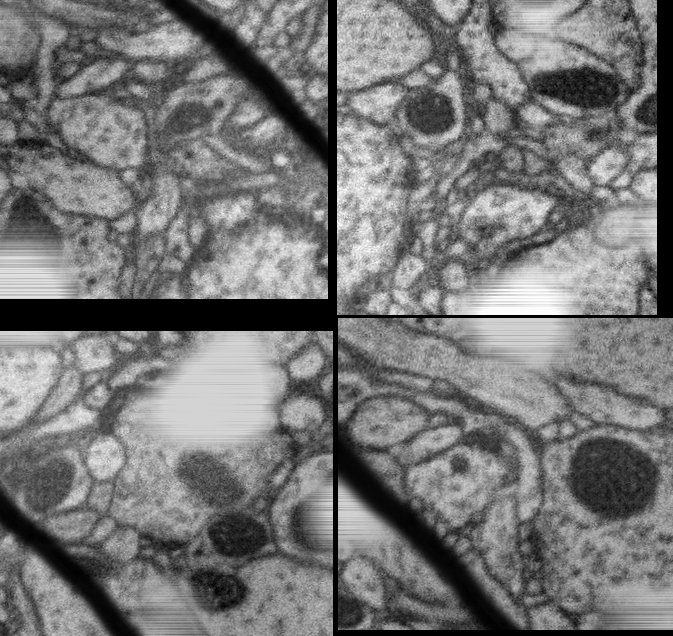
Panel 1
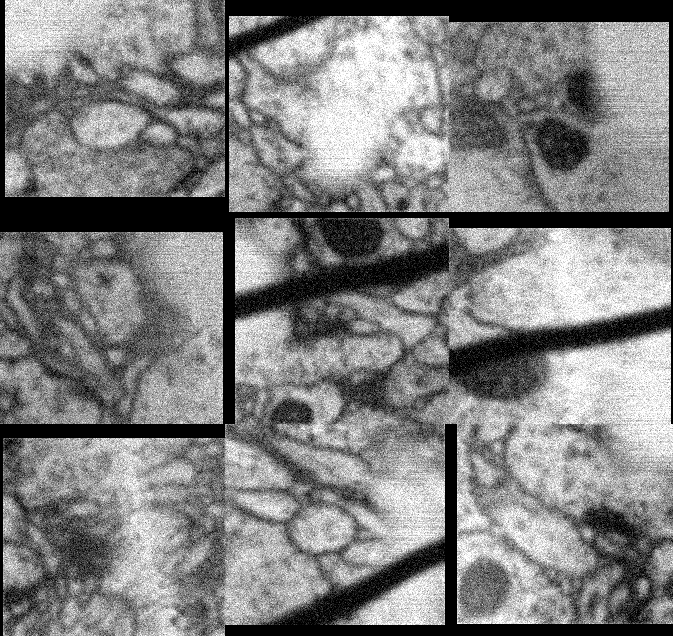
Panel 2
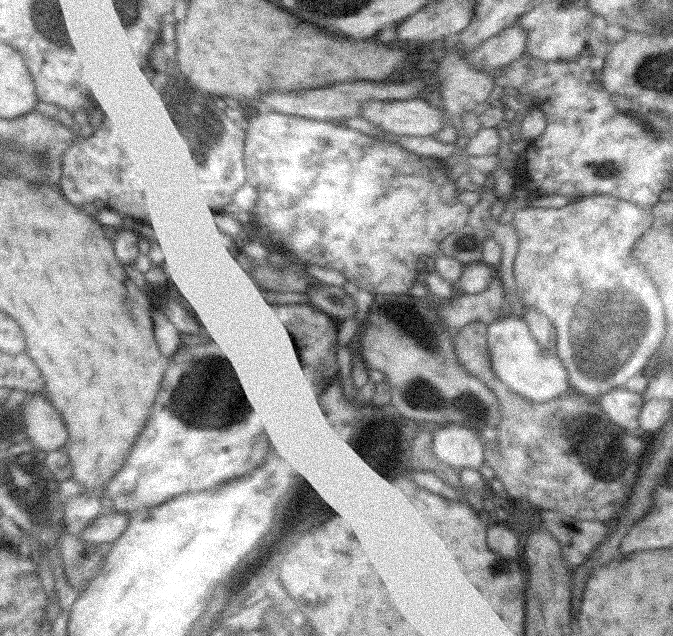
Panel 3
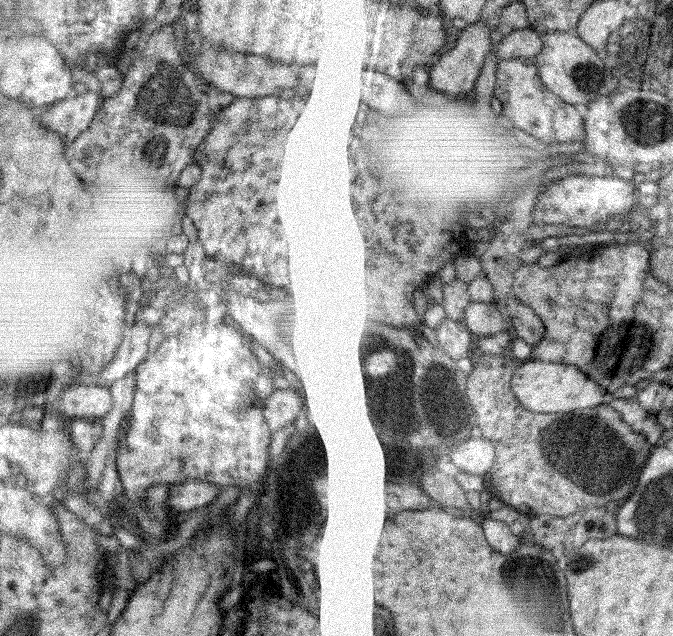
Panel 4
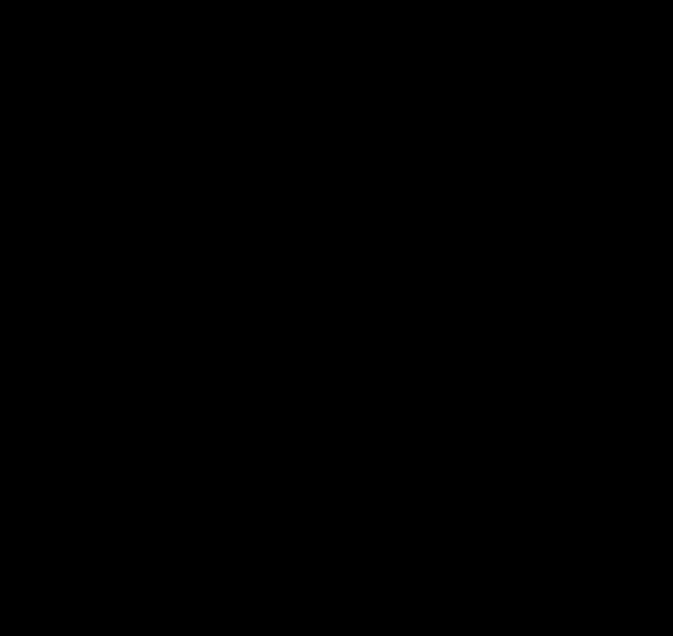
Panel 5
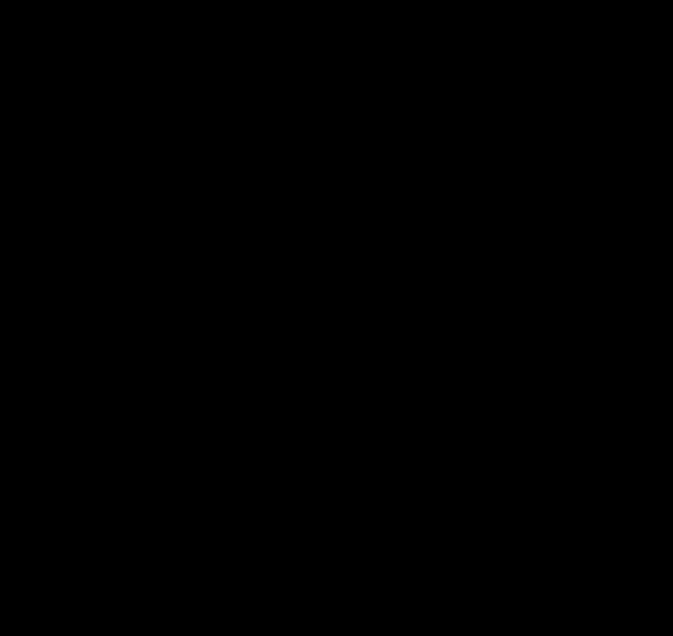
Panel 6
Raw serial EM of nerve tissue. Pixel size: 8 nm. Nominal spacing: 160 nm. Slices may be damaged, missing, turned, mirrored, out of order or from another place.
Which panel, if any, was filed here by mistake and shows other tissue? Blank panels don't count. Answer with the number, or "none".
none

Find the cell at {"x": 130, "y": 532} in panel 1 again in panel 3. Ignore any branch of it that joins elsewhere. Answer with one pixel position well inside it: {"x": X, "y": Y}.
{"x": 502, "y": 540}

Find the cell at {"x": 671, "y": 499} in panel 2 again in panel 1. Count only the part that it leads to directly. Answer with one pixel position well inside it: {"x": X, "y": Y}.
{"x": 101, "y": 127}

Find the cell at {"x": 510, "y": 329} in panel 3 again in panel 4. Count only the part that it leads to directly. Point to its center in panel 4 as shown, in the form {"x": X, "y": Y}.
{"x": 545, "y": 389}

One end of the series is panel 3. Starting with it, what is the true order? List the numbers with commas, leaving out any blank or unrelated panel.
3, 4, 1, 2

